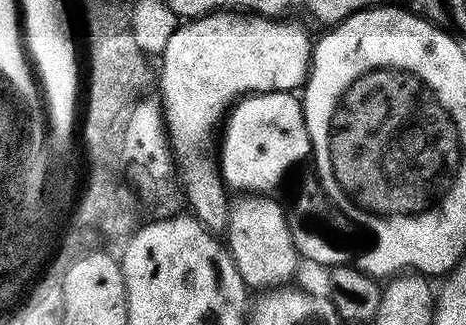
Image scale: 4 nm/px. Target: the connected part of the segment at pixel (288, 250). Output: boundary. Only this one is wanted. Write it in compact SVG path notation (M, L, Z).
M243 195L231 205L228 215L228 227L225 234L225 244L231 254L237 271L241 271L241 279L247 284L248 290L267 291L272 287L282 286L290 282L295 276L300 255L295 249L293 235L291 234L291 221L287 213L274 200L271 195Z

